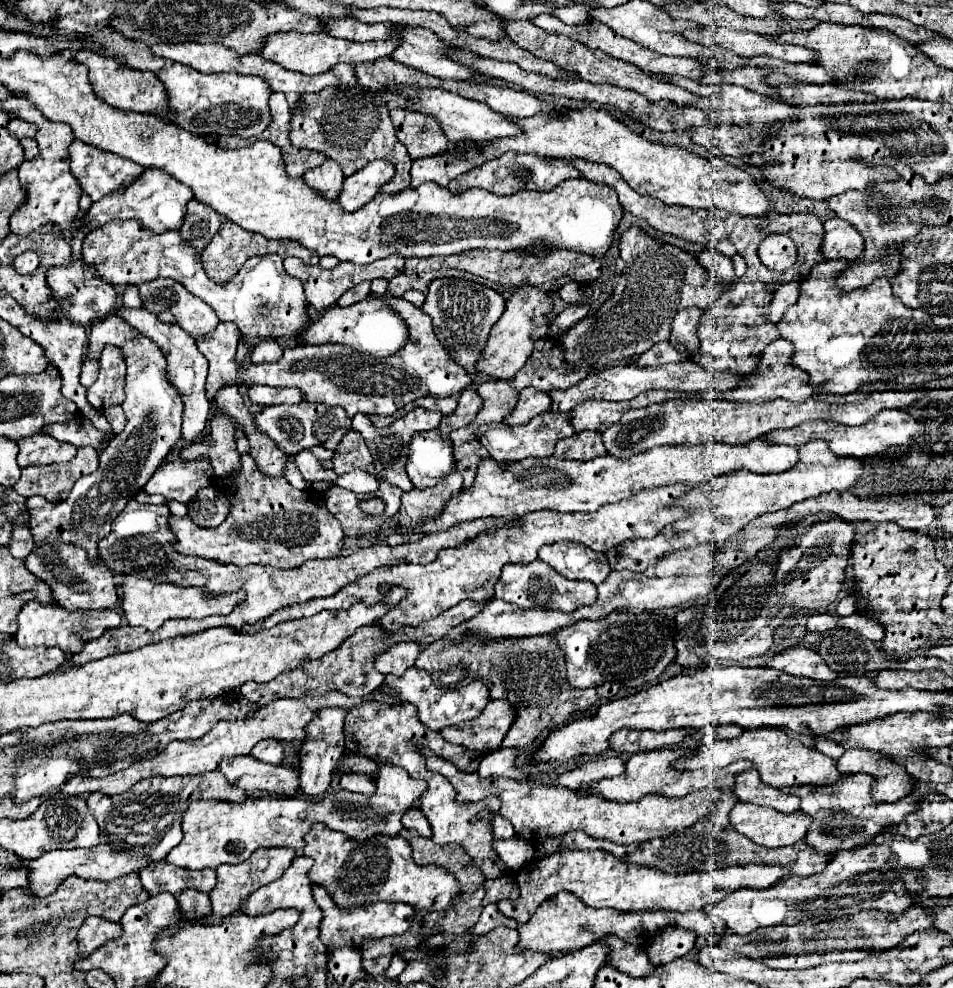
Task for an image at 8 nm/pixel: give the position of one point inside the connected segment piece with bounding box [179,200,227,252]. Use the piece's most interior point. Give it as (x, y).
(201, 223)

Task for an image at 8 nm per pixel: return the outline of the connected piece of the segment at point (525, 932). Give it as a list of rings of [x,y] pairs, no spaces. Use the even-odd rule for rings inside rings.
[[[559,892],[553,902],[541,904],[535,914],[529,918],[529,922],[521,924],[519,930],[519,942],[517,946],[521,950],[529,952],[541,952],[541,954],[567,954],[573,950],[581,950],[589,946],[591,942],[597,942],[605,934],[617,934],[629,944],[643,944],[645,936],[655,934],[659,928],[669,926],[681,926],[685,930],[693,930],[697,936],[705,934],[717,934],[725,936],[729,934],[729,928],[725,928],[725,922],[705,914],[703,910],[691,910],[691,912],[669,912],[669,910],[645,910],[645,912],[617,912],[609,908],[589,908],[585,906],[577,896],[571,892]]]

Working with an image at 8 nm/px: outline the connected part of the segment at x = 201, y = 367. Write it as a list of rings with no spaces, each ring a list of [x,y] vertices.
[[[121,308],[117,310],[135,330],[139,330],[143,336],[147,336],[151,342],[159,346],[159,350],[167,358],[167,378],[169,382],[179,390],[181,400],[185,404],[183,408],[183,440],[193,440],[203,434],[203,428],[207,424],[207,414],[209,414],[209,400],[207,400],[207,390],[205,390],[205,378],[207,378],[207,360],[201,356],[195,340],[177,328],[177,324],[163,324],[157,316],[151,312],[145,312],[145,308]]]

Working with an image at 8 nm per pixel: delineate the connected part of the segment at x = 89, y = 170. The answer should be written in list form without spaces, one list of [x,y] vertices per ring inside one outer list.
[[[77,139],[69,146],[69,154],[71,172],[77,176],[79,184],[93,202],[115,188],[129,184],[145,170],[135,162],[127,162],[117,154],[105,152]]]

